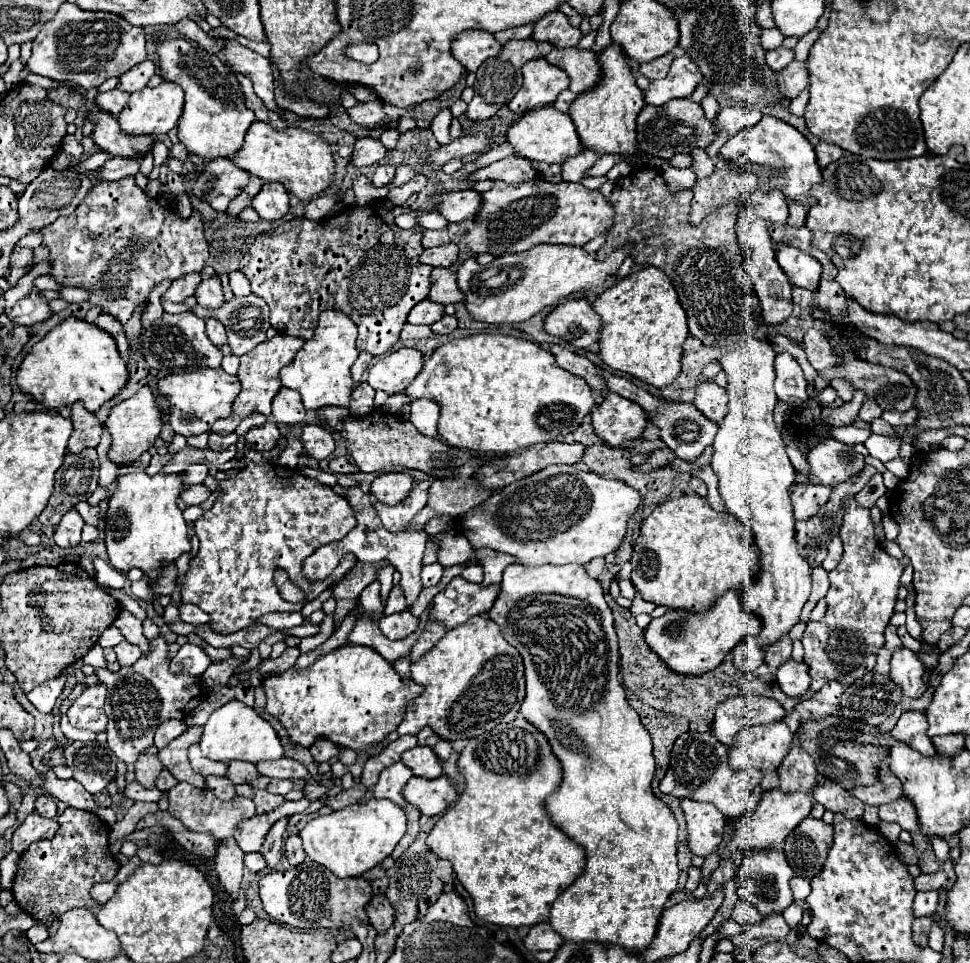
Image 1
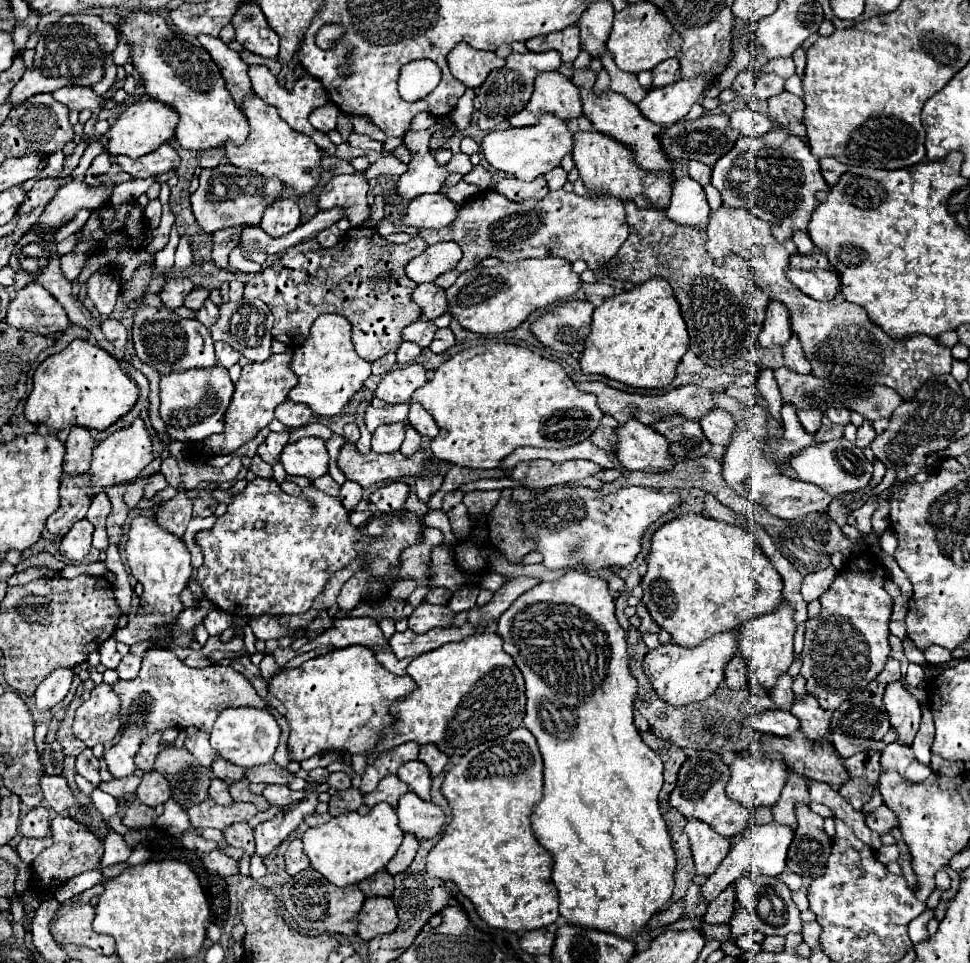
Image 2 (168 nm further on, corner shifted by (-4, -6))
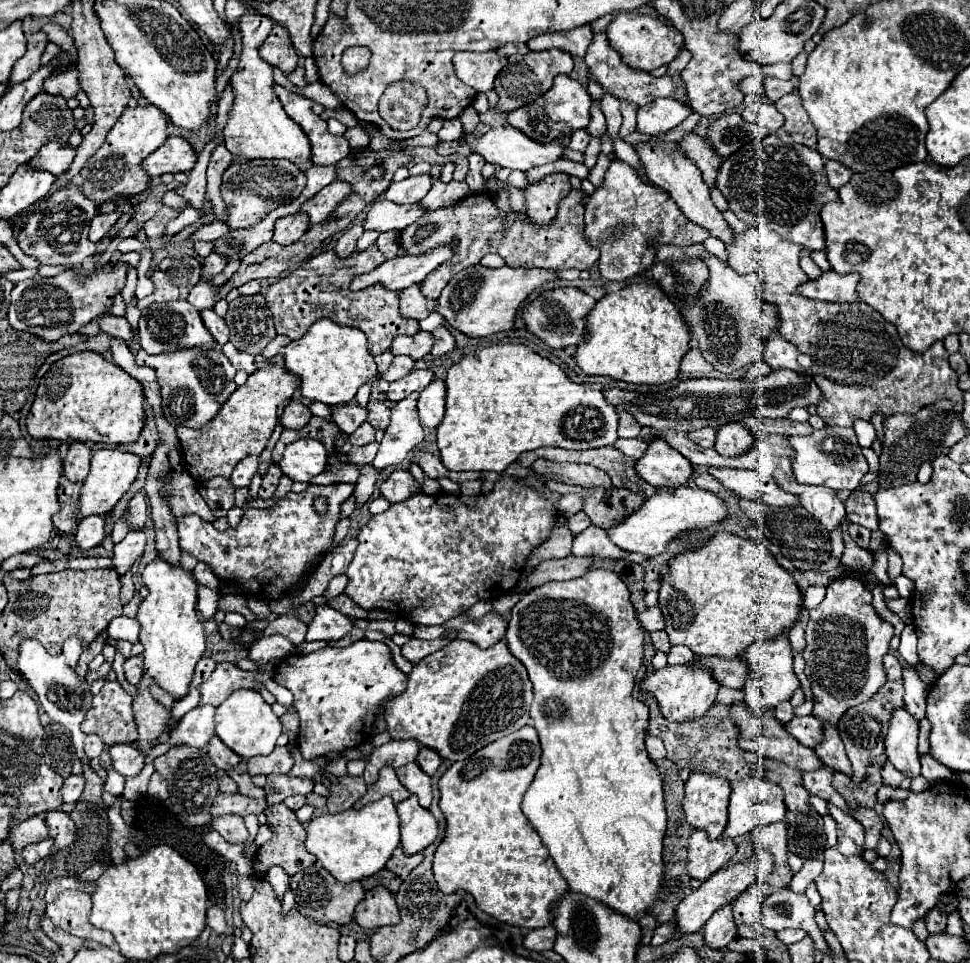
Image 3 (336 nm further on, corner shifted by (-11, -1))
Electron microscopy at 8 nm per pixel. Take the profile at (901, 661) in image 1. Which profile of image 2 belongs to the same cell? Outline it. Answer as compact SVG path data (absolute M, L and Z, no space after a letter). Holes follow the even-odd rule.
M903 678L893 680L885 688L885 710L889 714L891 726L897 728L901 742L913 742L919 722L921 722L921 704L919 700L905 688Z

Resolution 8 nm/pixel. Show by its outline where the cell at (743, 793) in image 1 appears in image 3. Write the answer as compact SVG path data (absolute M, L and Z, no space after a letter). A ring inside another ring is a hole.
M690 775L686 781L686 795L682 801L686 821L694 829L706 831L710 841L718 839L726 827L728 797L728 781L716 779L714 775Z

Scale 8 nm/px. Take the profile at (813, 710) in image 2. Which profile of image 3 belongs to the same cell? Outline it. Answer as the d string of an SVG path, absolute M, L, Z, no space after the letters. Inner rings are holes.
M824 727L824 743L820 743L814 751L824 765L828 765L830 769L834 769L838 773L852 777L852 765L846 757L844 743L840 741L836 727Z

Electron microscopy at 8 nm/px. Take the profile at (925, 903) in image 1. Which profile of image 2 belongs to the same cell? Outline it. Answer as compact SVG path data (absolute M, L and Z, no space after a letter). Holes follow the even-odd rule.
M925 910L921 916L917 916L915 920L911 920L909 924L909 938L913 944L919 944L921 940L927 940L929 932L927 932L927 922L933 918L933 910Z

